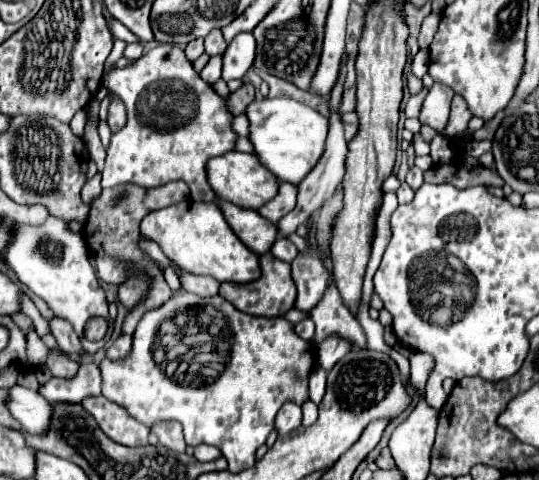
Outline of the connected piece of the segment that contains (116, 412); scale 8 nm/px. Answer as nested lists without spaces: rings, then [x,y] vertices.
[[[86,397],[82,407],[98,421],[100,429],[116,443],[126,447],[140,447],[148,445],[148,427],[140,425],[134,417],[128,417],[120,405],[108,401],[106,397]]]

